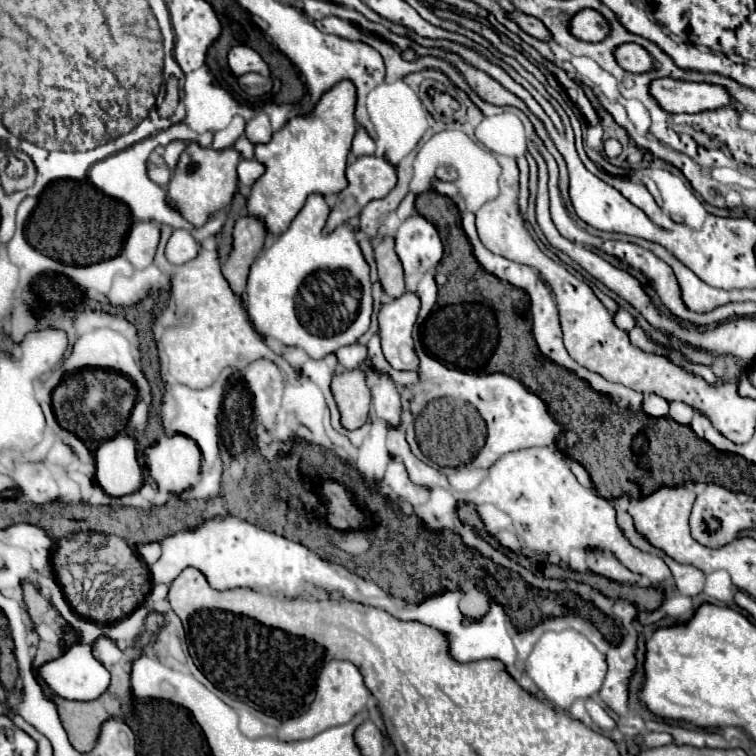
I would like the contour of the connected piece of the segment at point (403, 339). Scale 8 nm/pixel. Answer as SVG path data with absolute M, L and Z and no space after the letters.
M413 292L383 304L379 312L379 334L381 346L387 362L397 370L415 370L419 366L419 356L413 344L413 326L421 308L421 300Z

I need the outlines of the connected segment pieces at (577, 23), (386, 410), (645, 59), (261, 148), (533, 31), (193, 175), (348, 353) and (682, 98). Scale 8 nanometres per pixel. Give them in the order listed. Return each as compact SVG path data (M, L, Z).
M581 10L571 20L571 34L585 42L601 42L609 36L611 26L597 10Z
M381 374L379 382L371 388L371 394L373 394L373 408L377 416L389 422L391 426L397 426L401 414L401 402L399 402L397 384L391 380L391 376Z
M623 44L615 50L615 58L619 62L621 68L625 68L627 72L635 72L635 74L643 74L653 70L653 56L639 44Z
M347 78L339 80L333 88L323 92L309 114L291 118L285 128L277 130L267 144L255 146L255 158L263 162L267 170L253 184L247 210L249 214L259 214L259 218L265 218L267 232L285 232L303 208L309 194L319 192L327 196L331 192L341 192L347 186L347 156L357 130L355 100L355 84Z
M511 12L509 16L511 16L527 34L531 34L533 38L543 40L543 42L551 42L551 40L553 40L551 32L545 28L543 22L539 22L539 18L533 18L533 16L527 16L527 14L521 14L521 12Z
M191 142L185 152L181 154L181 160L175 168L175 176L169 182L167 196L169 200L183 210L183 216L189 222L195 222L195 226L203 226L207 222L207 214L213 214L215 210L221 210L231 204L233 192L237 188L237 164L241 154L235 148L203 148L197 142Z
M359 342L351 346L343 346L337 350L337 358L339 358L339 364L343 364L345 368L355 368L367 360L367 346Z
M659 78L651 82L651 94L671 114L719 110L733 102L727 88L719 84L685 82L673 78Z

